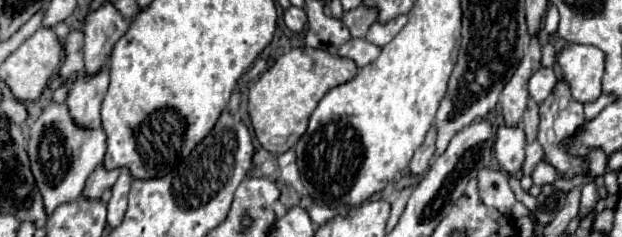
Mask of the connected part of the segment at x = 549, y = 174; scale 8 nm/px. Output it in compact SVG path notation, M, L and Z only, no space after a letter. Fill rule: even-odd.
M540 161L532 173L533 184L538 186L551 184L560 177L562 173L556 167L552 167L548 161Z

